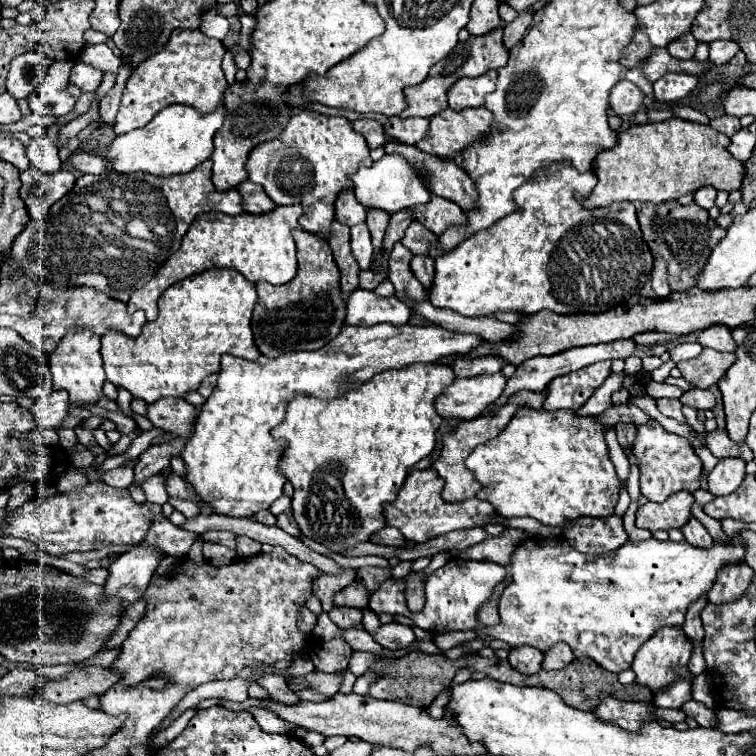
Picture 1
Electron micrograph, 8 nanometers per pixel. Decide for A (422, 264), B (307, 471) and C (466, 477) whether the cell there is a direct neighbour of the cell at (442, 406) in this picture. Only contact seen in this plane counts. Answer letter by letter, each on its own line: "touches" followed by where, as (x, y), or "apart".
A: apart
B: touches (437, 397)
C: touches (473, 417)

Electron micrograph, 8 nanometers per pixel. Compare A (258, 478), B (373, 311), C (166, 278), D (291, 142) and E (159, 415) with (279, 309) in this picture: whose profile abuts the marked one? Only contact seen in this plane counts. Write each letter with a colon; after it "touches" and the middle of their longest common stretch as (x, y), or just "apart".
A: touches (306, 350)
B: touches (345, 310)
C: touches (296, 259)
D: touches (308, 231)
E: apart

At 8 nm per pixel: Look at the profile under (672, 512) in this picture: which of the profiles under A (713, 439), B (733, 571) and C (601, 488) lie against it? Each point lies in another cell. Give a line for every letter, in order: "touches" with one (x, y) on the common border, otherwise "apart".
A: apart
B: apart
C: apart

